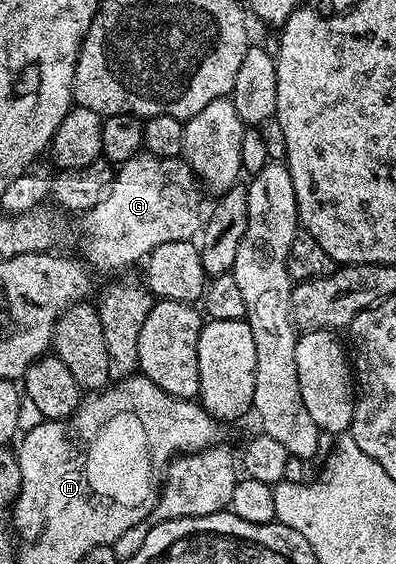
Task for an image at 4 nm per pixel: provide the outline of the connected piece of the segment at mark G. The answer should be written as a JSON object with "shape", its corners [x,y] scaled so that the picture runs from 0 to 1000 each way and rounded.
{"shape":[[[359,270],[303,289],[270,348],[207,381],[212,463],[240,482],[285,482],[354,466],[407,433],[490,424],[513,399],[505,342],[495,310],[460,282]]]}

